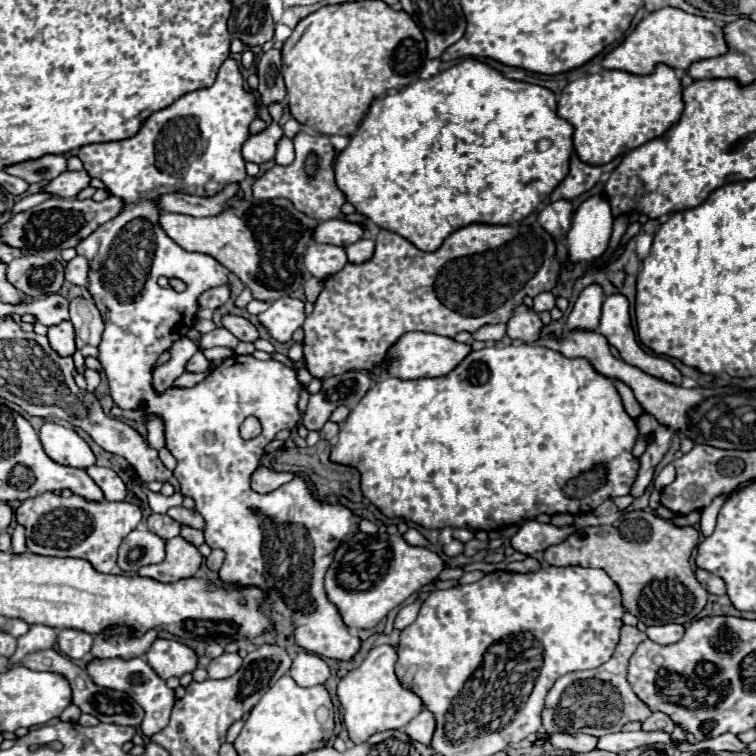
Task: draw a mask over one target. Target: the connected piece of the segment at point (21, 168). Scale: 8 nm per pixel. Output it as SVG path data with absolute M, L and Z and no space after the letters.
M47 154L37 160L25 160L19 164L11 164L3 170L29 184L51 182L51 178L57 178L59 174L63 174L63 170L67 170L67 158L63 154Z

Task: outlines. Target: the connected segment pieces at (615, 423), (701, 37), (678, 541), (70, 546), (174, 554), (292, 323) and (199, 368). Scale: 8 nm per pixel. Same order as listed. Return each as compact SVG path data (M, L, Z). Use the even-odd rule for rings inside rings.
M511 344L505 348L499 346L487 346L479 352L471 352L455 370L451 370L447 376L441 378L417 378L417 380L401 380L401 378L385 378L381 382L377 382L365 396L363 400L355 406L355 410L347 416L347 420L341 424L341 432L339 432L339 442L337 448L333 446L331 450L331 462L335 464L343 464L343 466L355 466L361 474L361 492L363 496L375 504L387 518L403 518L403 520L411 520L423 528L469 528L469 530L499 530L505 526L513 526L525 520L535 520L539 514L561 514L561 512L569 512L573 516L577 514L587 514L593 512L601 502L609 500L609 498L617 498L627 496L631 490L631 484L635 482L637 470L639 470L639 462L633 456L633 446L637 440L637 426L633 422L633 418L629 418L629 414L625 412L621 398L613 386L613 380L597 374L593 370L593 366L585 360L585 358L565 358L561 352L549 350L545 346L539 344ZM597 466L603 466L607 476L605 476L605 484L585 496L585 498L567 498L563 494L563 486L567 484L567 480L583 474L583 472L591 472Z
M663 8L663 10L647 14L641 20L641 24L631 32L631 36L603 60L603 66L607 70L623 70L629 74L647 76L655 70L657 64L689 70L693 62L723 56L727 50L729 46L727 46L723 28L715 24L713 20L703 16L693 16L677 8Z
M633 510L623 514L615 524L607 526L587 526L579 534L569 536L565 542L549 546L545 550L545 562L551 566L591 566L603 568L619 586L623 596L623 606L627 612L635 614L645 626L663 626L663 624L689 624L707 604L707 590L695 580L691 568L691 552L699 544L699 532L691 526L675 526L671 520L663 520L653 512Z
M45 492L21 502L15 520L25 528L27 550L39 556L83 558L95 570L111 574L117 566L117 550L123 538L141 522L141 508L129 502L87 502L75 494Z
M181 536L165 542L167 558L161 564L139 568L139 576L147 576L159 582L177 582L183 578L193 578L203 562L203 556L195 546L185 542Z
M295 298L275 300L265 312L259 314L259 322L269 330L277 342L289 342L293 332L305 322L305 304Z
M201 352L193 354L193 358L187 362L187 370L189 370L189 372L209 372L211 366L213 366L213 362L207 360Z

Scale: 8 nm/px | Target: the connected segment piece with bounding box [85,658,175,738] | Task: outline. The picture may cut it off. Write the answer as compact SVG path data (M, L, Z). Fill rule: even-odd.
M91 658L85 670L87 670L89 678L97 686L125 692L133 700L137 700L137 704L145 710L145 718L143 718L143 724L141 724L143 736L151 738L153 734L157 734L159 730L163 730L169 724L169 714L171 714L171 708L175 704L175 694L173 694L171 688L167 688L165 680L159 678L155 674L155 670L143 658L131 658L131 660L123 660L123 658L109 658L109 660Z

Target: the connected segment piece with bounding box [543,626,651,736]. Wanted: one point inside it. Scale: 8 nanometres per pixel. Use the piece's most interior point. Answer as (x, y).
(595, 702)

